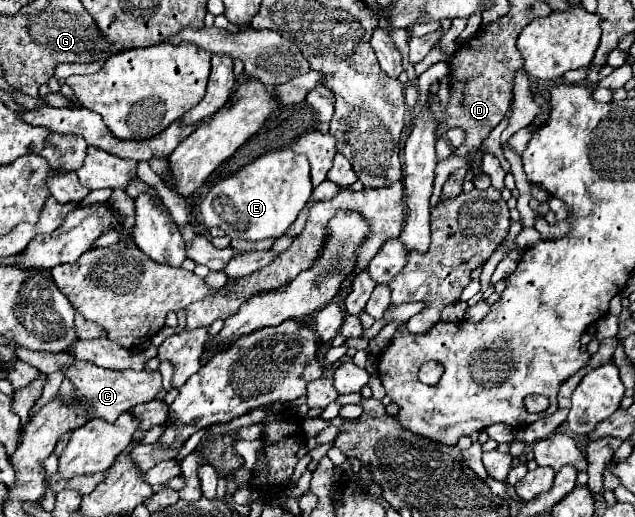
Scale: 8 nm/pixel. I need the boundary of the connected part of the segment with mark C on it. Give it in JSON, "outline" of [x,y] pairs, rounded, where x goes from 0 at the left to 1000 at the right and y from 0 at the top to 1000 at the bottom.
{"outline":[[[120,696],[110,708],[98,708],[101,727],[117,743],[120,754],[120,774],[148,805],[161,809],[167,816],[180,816],[192,797],[202,797],[214,781],[236,778],[249,754],[255,750],[255,727],[252,720],[183,720],[183,716],[167,716],[157,712],[145,700],[129,700]]]}

